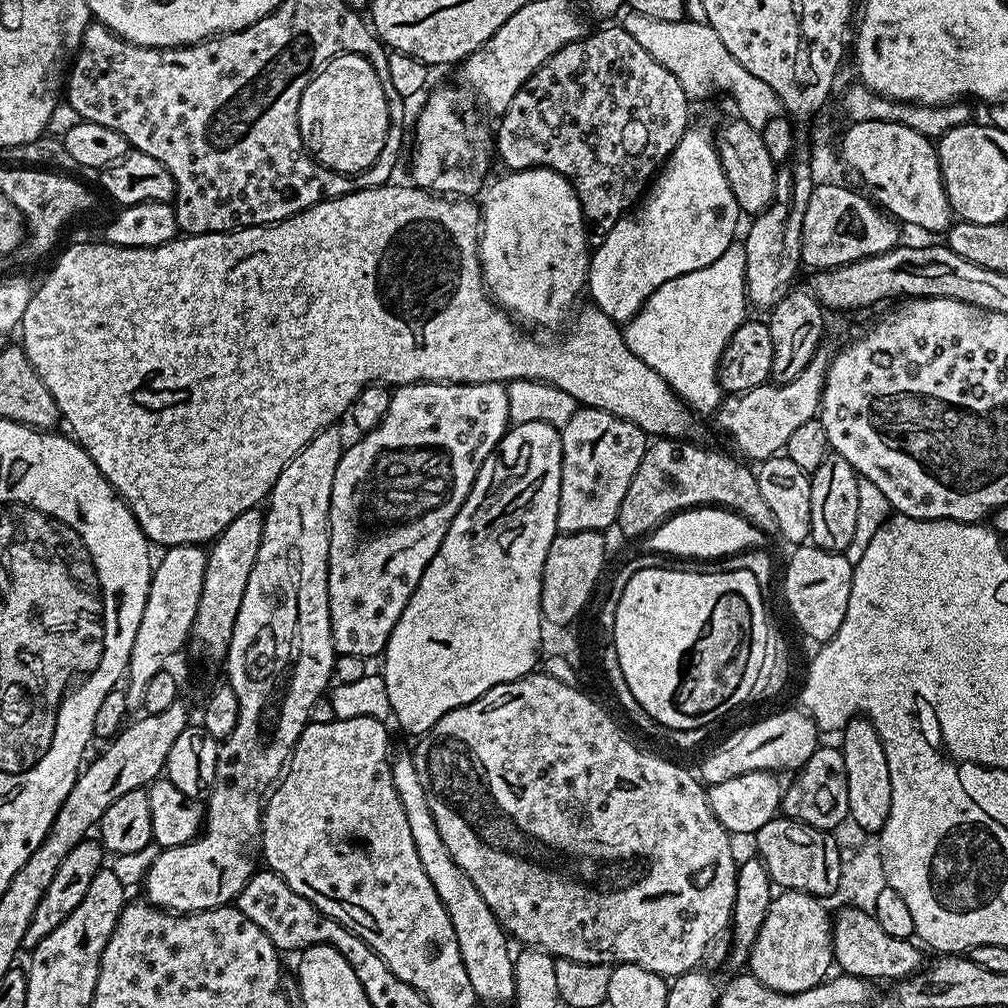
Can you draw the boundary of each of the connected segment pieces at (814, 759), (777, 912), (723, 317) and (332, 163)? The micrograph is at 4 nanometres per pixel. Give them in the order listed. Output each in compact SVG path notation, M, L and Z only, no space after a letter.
M817 747L816 752L795 773L796 776L784 790L780 799L780 812L799 824L815 828L836 830L840 823L848 820L848 799L846 798L846 762L839 747Z
M781 891L773 895L770 906L766 910L766 918L748 952L747 971L762 986L770 986L770 990L778 990L786 994L798 994L802 990L810 990L829 979L834 968L832 954L832 922L824 909L823 899L805 892Z
M734 242L710 266L662 282L646 298L635 318L623 325L626 346L650 370L662 374L664 381L695 413L713 413L723 401L716 371L734 330L746 319L745 274L746 250L743 243Z
M343 52L340 56L332 56L310 78L310 86L302 90L302 102L298 106L298 126L300 137L308 155L323 168L335 172L342 172L346 176L355 176L358 172L365 172L376 164L378 154L382 154L384 143L388 137L388 103L386 94L378 83L378 74L374 74L374 66L365 56L356 52Z

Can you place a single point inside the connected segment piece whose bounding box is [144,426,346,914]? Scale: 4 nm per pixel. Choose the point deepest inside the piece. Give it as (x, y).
(280, 656)

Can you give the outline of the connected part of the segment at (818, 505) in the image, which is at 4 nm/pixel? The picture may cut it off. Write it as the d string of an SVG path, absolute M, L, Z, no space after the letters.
M830 452L818 470L811 473L811 534L810 540L815 548L827 552L845 553L849 551L858 530L860 516L859 475L846 458Z

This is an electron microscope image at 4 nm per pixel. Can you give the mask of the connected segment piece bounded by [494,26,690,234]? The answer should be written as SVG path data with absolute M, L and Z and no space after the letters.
M627 27L604 28L601 32L589 31L580 40L562 46L562 50L558 50L558 54L550 57L525 82L522 90L518 90L518 94L514 94L514 98L510 98L510 106L506 106L506 110L499 117L500 129L497 127L494 132L494 152L499 163L501 160L506 166L505 169L513 172L521 172L527 168L549 168L562 174L570 182L570 186L576 192L576 197L580 200L580 205L584 207L585 221L593 229L596 227L597 233L603 234L609 232L614 226L614 222L622 219L627 212L633 211L634 205L645 195L646 189L651 185L662 165L676 149L678 142L690 127L688 107L690 107L690 101L688 95L682 90L682 82L678 82L678 78L674 78L674 74L670 74L670 70L666 70L666 66L662 66L662 62L654 62L654 58L650 58L650 54L646 50L642 50L642 46L638 46L638 42L634 42Z

